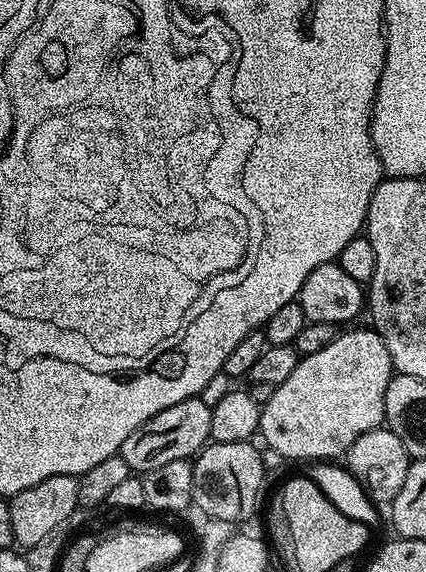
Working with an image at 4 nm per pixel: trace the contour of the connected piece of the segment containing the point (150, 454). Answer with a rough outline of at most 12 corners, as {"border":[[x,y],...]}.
{"border":[[191,397],[146,419],[118,455],[136,475],[195,458],[212,407]]}

